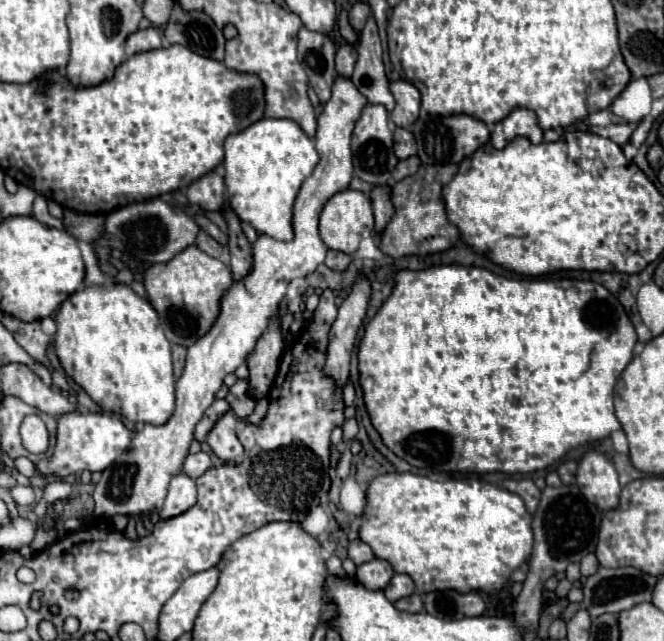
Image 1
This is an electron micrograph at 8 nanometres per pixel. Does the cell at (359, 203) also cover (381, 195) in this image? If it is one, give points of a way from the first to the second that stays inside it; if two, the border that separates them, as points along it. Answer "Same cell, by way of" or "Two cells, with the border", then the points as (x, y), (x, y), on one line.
Two cells, with the border (369, 195), (374, 210), (376, 234)

